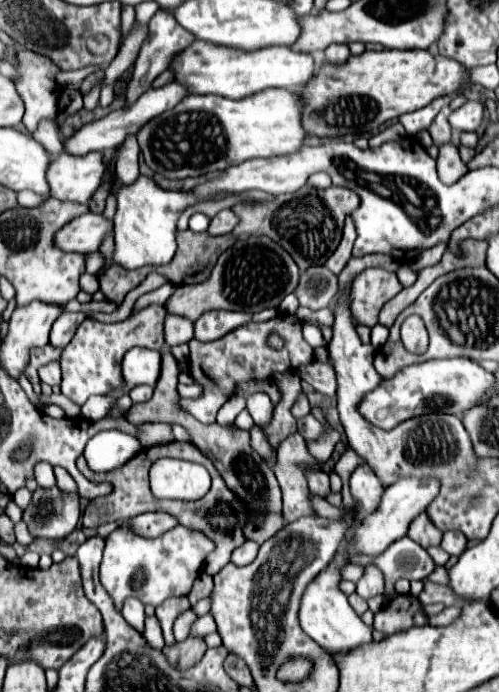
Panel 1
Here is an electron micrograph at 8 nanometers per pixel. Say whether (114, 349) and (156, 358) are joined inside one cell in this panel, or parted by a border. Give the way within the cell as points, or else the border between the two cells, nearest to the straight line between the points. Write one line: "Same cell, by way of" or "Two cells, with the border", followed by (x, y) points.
Two cells, with the border (106, 396), (115, 388), (121, 388), (123, 379), (121, 364), (125, 354), (130, 349), (143, 347), (162, 351)

